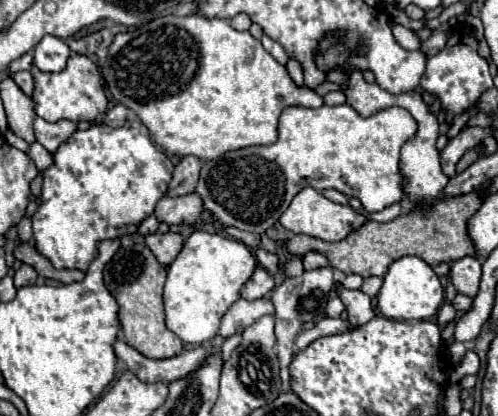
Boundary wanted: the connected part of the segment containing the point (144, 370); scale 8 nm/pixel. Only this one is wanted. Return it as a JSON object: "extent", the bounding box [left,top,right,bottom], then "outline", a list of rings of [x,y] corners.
{"extent":[114,340,208,384],"outline":[[[116,340],[114,342],[114,354],[142,382],[164,382],[164,384],[168,384],[168,382],[178,380],[178,378],[190,374],[192,370],[196,370],[200,366],[200,362],[204,360],[204,356],[208,354],[208,350],[198,346],[194,350],[184,350],[182,354],[172,356],[172,358],[152,360],[152,358],[142,356],[138,350],[128,346],[126,342]]]}

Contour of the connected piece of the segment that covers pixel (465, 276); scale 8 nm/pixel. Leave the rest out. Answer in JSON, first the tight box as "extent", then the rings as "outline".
{"extent":[450,256,482,298],"outline":[[[466,256],[452,262],[450,276],[458,294],[464,294],[470,298],[476,296],[478,286],[480,286],[480,268],[482,268],[480,260],[474,256]]]}

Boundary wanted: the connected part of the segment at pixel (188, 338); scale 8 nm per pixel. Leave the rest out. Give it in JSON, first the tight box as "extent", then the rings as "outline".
{"extent":[164,230,258,344],"outline":[[[202,230],[192,232],[180,254],[168,266],[168,278],[164,286],[168,330],[172,330],[186,344],[202,344],[212,340],[218,334],[222,314],[240,298],[240,288],[252,276],[256,266],[258,262],[246,244]]]}

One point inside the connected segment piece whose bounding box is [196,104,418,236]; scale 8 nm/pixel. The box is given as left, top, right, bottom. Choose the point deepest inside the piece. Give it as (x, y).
(328, 147)

